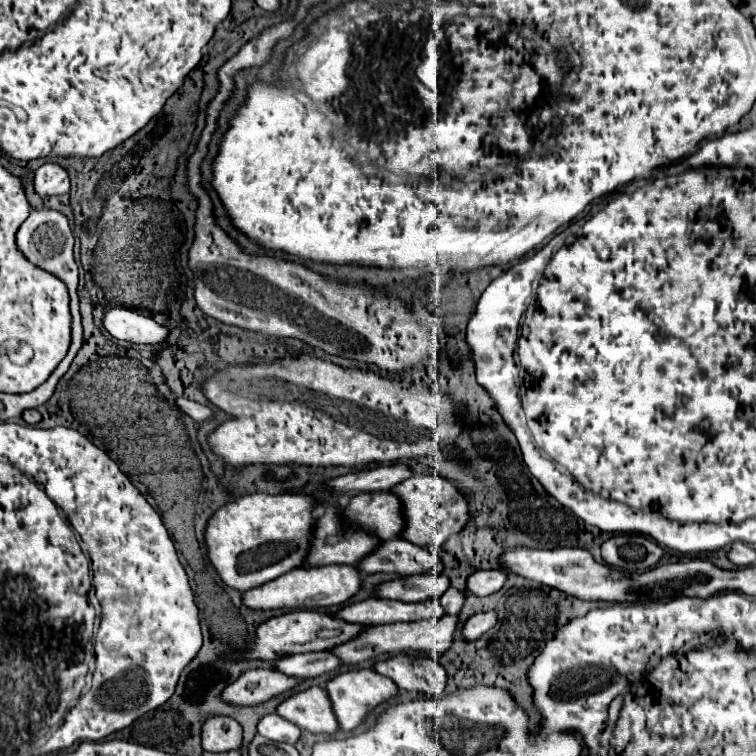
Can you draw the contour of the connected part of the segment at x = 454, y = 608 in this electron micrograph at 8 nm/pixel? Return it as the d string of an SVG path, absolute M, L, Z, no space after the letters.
M448 588L440 598L440 604L444 606L446 614L458 614L458 610L462 608L462 602L464 602L464 594L454 588Z

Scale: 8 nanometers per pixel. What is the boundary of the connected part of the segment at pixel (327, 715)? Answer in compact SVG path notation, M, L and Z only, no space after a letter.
M312 686L308 690L292 694L284 702L280 702L276 712L308 732L334 734L338 730L338 722L332 712L328 694L320 686Z

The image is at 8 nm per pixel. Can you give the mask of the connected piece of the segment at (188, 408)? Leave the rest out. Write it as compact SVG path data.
M176 398L176 406L178 406L184 414L188 414L192 420L196 420L196 422L206 420L206 418L212 416L212 410L210 410L208 406L202 406L202 404L192 402L192 400L188 400L188 398Z

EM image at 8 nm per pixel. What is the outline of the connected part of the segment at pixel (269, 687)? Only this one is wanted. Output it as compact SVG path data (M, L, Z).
M256 668L242 672L236 682L228 684L222 692L222 700L232 706L254 706L290 690L296 682L296 678L284 676L276 670Z

